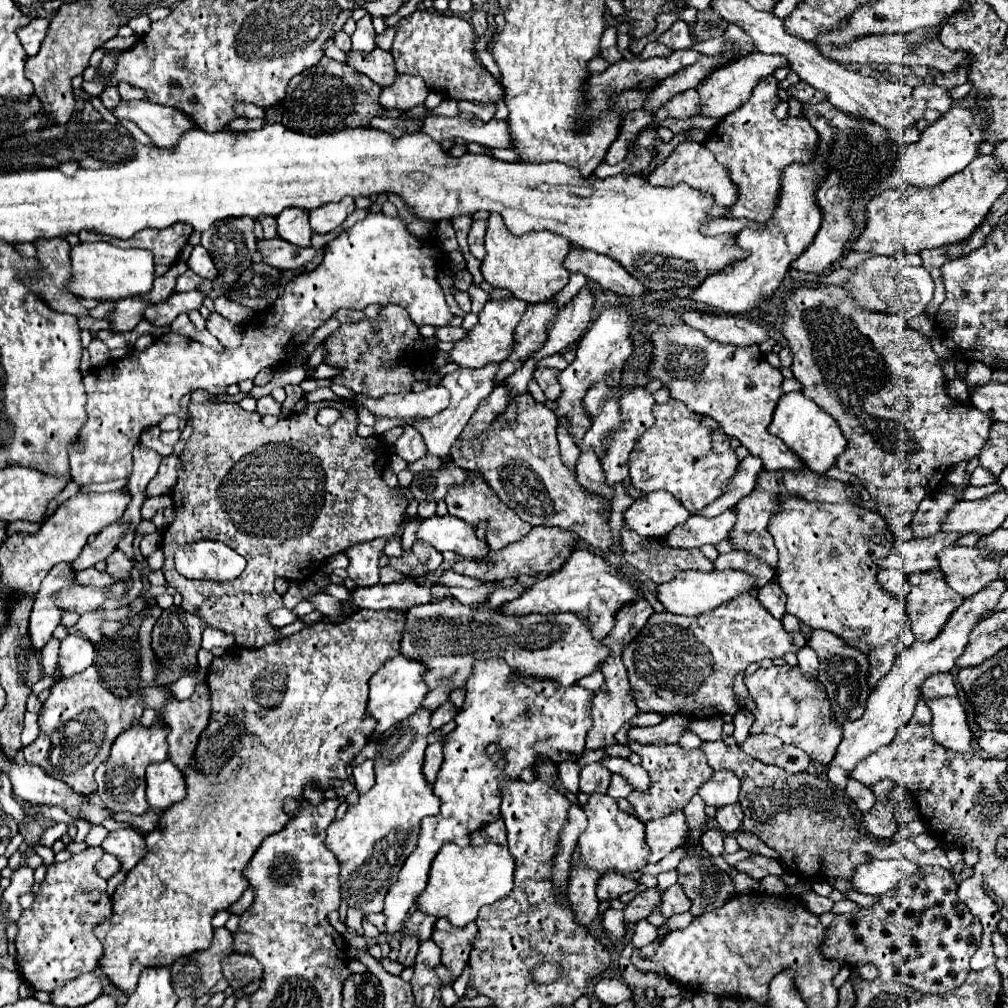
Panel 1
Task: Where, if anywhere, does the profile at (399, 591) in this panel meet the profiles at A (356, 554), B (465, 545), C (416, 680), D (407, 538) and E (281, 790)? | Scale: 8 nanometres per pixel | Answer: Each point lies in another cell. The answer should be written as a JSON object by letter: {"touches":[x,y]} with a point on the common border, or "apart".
{"A":{"touches":[367,586]},"B":"apart","C":"apart","D":"apart","E":{"touches":[381,610]}}

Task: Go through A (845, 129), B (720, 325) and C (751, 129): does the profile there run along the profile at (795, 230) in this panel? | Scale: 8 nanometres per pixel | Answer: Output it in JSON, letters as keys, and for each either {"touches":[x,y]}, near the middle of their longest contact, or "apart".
{"A":{"touches":[817,205]},"B":{"touches":[728,314]},"C":{"touches":[780,183]}}

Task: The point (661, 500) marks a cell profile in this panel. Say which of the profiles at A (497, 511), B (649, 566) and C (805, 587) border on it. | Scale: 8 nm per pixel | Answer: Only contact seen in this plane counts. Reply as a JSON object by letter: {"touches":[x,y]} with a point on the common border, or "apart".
{"A":"apart","B":{"touches":[640,534]},"C":"apart"}

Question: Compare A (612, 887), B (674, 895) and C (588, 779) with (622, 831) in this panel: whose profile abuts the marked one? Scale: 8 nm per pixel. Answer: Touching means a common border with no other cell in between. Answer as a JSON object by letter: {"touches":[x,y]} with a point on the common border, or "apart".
{"A":{"touches":[614,872]},"B":"apart","C":{"touches":[598,794]}}

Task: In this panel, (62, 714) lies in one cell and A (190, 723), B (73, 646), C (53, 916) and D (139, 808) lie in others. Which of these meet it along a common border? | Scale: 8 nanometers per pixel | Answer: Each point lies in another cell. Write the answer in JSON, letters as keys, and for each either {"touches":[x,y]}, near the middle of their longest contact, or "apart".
{"A":{"touches":[184,699]},"B":{"touches":[76,672]},"C":"apart","D":{"touches":[108,755]}}

